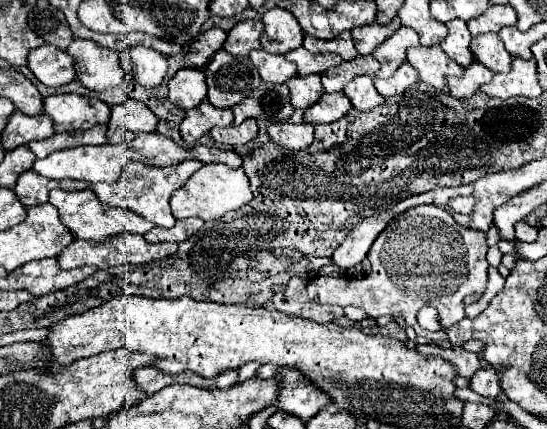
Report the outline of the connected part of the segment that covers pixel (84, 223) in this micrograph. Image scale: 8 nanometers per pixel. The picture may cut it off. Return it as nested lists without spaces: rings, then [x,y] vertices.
[[[53,190],[49,192],[49,202],[59,210],[61,222],[75,234],[75,238],[85,238],[85,240],[105,240],[113,234],[121,232],[135,232],[135,234],[145,234],[153,228],[153,222],[141,218],[139,214],[131,210],[121,210],[121,208],[103,208],[103,204],[97,200],[93,190],[81,190],[81,192],[65,192],[65,190]]]

